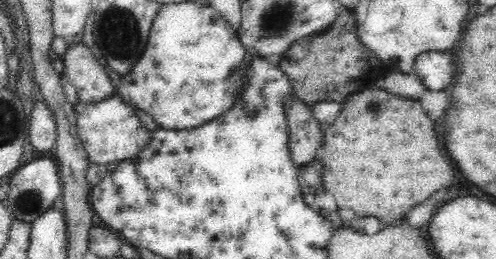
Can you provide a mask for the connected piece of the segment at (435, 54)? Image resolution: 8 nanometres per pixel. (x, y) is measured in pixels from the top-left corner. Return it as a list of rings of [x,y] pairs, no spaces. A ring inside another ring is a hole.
[[[430,50],[416,56],[413,73],[430,91],[440,91],[454,79],[452,55],[446,51]]]

